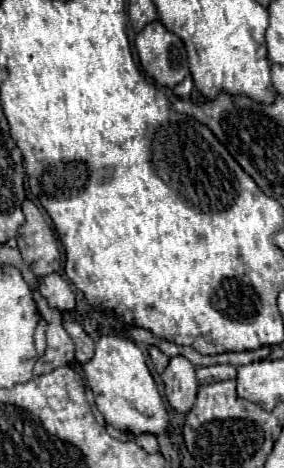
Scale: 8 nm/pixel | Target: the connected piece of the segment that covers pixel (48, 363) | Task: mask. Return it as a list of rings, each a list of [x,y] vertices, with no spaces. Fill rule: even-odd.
[[[35,292],[33,298],[35,298],[35,304],[39,308],[39,314],[47,320],[47,332],[45,332],[47,334],[47,350],[35,362],[33,372],[35,374],[45,374],[45,372],[51,372],[59,366],[67,366],[75,358],[75,342],[65,332],[61,314],[51,310],[47,300],[39,292]]]

